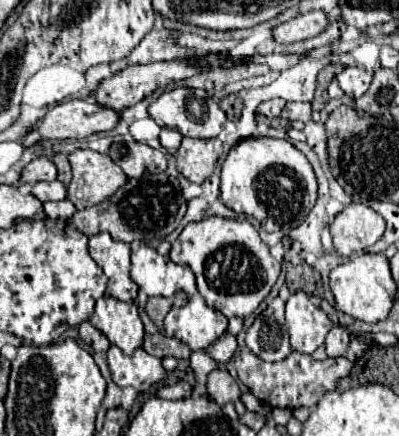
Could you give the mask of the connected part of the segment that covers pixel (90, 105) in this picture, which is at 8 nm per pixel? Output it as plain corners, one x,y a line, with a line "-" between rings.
69,100
51,108
45,120
39,122
37,130
43,140
81,140
97,132
113,130
119,122
119,112
105,108
99,102
87,100

